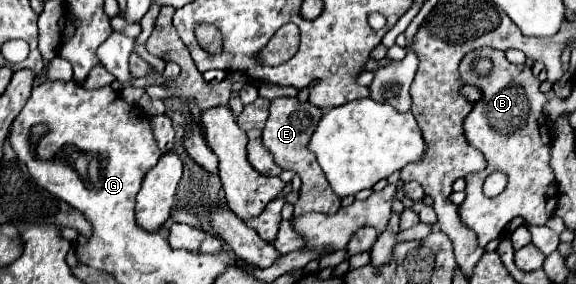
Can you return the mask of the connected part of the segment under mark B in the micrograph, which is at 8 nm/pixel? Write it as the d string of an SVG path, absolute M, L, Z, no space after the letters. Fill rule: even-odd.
M481 47L467 53L467 57L463 57L459 63L459 75L463 83L471 83L481 89L481 99L465 117L463 129L467 141L485 153L487 161L485 171L465 177L465 201L459 205L459 217L477 233L479 245L485 247L491 239L497 239L503 233L505 225L513 217L523 217L527 225L545 225L555 211L555 177L549 167L551 127L549 117L543 113L543 105L551 99L551 95L539 91L539 81L533 77L531 67L511 65L503 51L491 47ZM475 57L489 57L493 61L493 71L483 79L479 79L471 69L471 61ZM493 171L507 175L507 187L497 197L485 197L481 187L485 177Z

